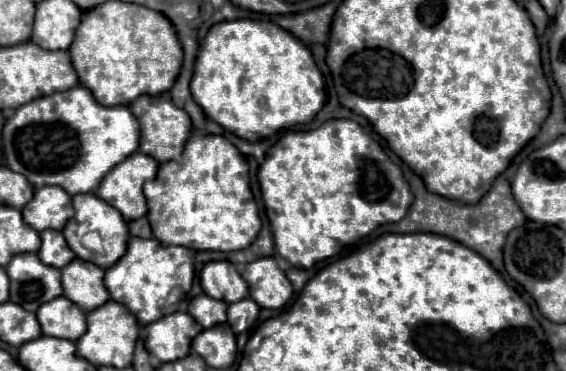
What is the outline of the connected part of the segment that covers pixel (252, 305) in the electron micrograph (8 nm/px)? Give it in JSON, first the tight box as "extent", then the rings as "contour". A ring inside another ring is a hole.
{"extent":[227,297,261,335],"contour":[[[251,297],[237,301],[237,303],[231,303],[227,309],[227,315],[229,315],[229,325],[231,325],[233,333],[239,335],[239,333],[247,331],[257,321],[259,309],[261,307]]]}

